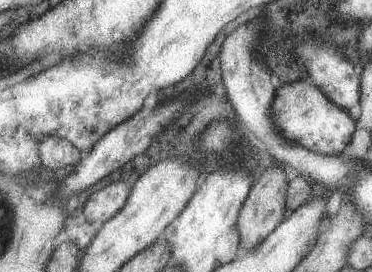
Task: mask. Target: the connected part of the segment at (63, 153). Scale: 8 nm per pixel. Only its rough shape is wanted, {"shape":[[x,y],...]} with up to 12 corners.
{"shape":[[55,135],[40,138],[43,166],[81,162],[81,149]]}

